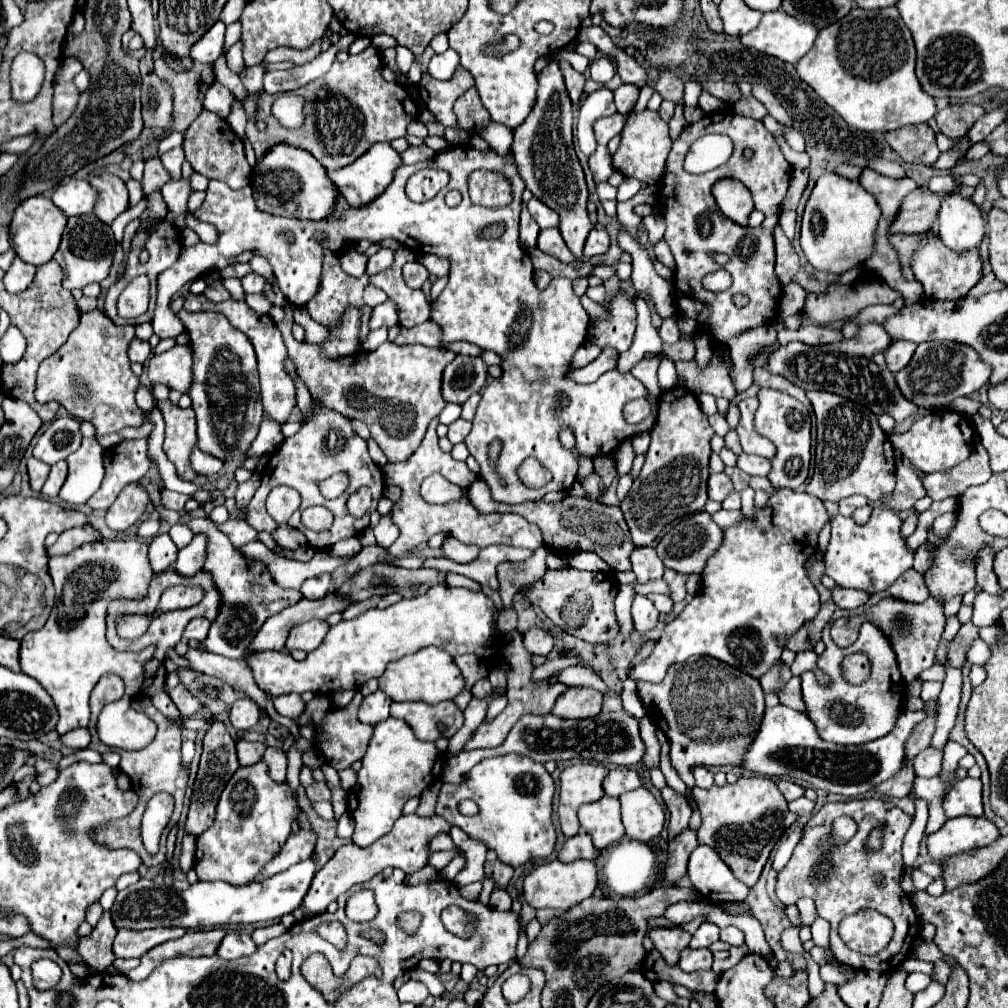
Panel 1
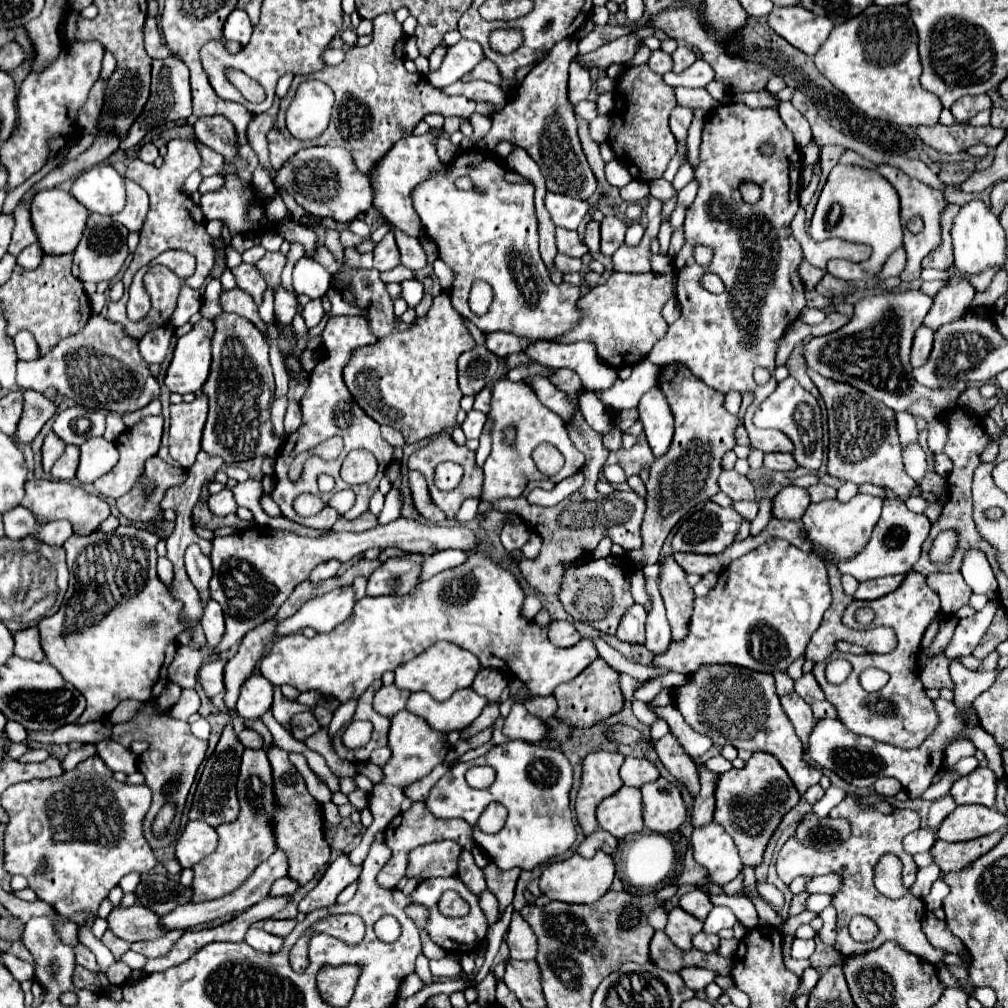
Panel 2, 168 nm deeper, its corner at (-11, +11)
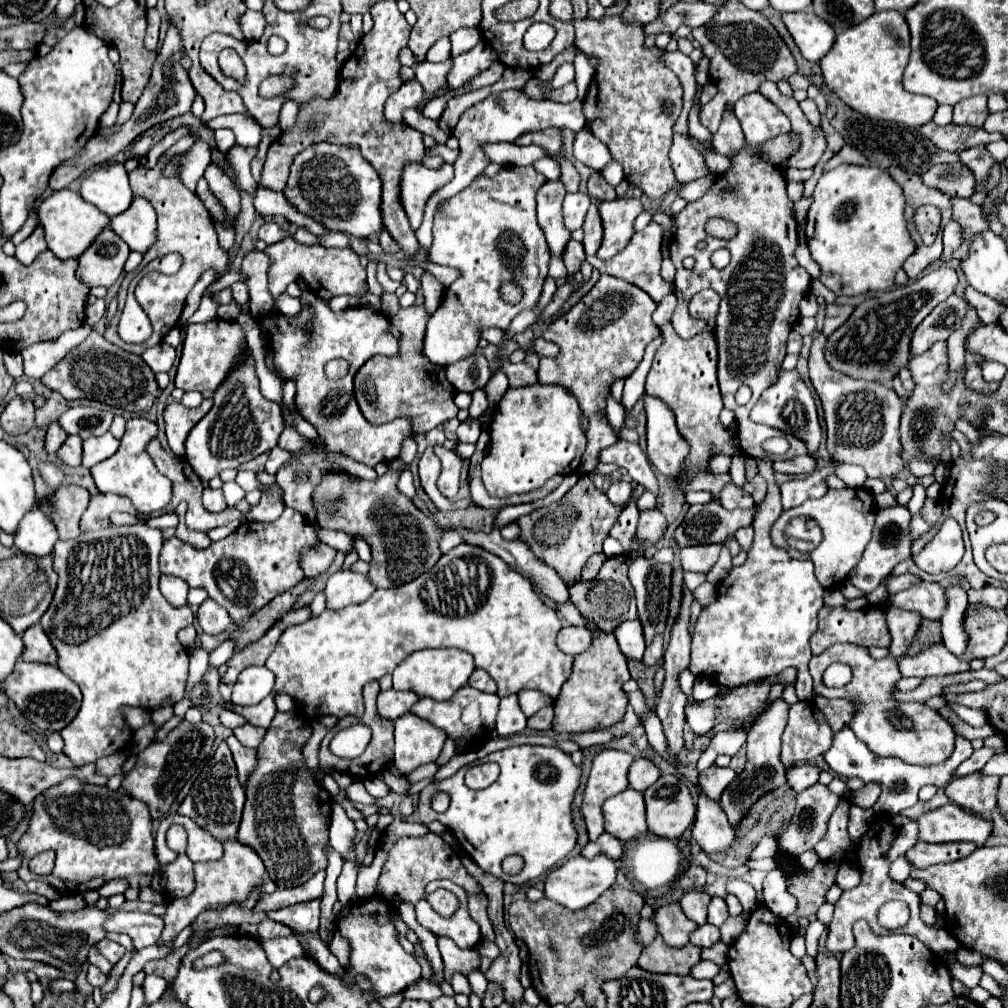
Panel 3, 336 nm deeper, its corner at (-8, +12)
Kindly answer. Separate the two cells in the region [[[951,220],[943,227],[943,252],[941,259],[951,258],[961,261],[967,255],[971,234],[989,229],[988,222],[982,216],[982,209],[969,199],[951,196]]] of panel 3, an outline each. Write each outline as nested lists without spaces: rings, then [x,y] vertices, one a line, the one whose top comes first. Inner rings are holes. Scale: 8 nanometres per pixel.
[[[951,196],[952,214],[951,220],[956,220],[961,227],[963,241],[952,253],[952,258],[961,261],[967,255],[969,248],[969,238],[971,234],[989,229],[988,222],[982,216],[982,209],[969,199]]]
[[[950,220],[945,224],[943,232],[944,245],[941,259],[948,262],[953,257],[953,251],[958,248],[963,241],[963,236],[961,234],[961,227],[959,223],[956,223],[956,220]]]

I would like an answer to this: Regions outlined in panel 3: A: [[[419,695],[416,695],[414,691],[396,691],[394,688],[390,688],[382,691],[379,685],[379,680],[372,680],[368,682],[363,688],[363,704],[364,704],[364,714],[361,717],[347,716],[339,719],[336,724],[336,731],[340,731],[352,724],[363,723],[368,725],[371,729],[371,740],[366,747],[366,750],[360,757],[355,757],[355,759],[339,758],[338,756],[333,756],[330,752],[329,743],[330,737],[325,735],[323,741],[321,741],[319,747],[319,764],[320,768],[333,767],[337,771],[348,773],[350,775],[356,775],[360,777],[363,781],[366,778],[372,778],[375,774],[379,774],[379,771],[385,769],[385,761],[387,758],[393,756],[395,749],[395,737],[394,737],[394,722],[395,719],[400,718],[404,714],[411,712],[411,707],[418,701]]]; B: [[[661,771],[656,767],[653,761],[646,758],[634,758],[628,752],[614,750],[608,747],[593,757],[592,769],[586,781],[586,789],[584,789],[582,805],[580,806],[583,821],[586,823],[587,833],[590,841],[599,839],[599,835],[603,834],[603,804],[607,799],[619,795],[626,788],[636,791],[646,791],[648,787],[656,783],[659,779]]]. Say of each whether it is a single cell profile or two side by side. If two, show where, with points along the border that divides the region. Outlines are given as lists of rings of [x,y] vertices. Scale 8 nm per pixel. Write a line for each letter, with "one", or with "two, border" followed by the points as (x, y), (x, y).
A: two, border (380, 689), (376, 695), (376, 709), (382, 716), (392, 721)
B: two, border (634, 758), (626, 774), (628, 787)

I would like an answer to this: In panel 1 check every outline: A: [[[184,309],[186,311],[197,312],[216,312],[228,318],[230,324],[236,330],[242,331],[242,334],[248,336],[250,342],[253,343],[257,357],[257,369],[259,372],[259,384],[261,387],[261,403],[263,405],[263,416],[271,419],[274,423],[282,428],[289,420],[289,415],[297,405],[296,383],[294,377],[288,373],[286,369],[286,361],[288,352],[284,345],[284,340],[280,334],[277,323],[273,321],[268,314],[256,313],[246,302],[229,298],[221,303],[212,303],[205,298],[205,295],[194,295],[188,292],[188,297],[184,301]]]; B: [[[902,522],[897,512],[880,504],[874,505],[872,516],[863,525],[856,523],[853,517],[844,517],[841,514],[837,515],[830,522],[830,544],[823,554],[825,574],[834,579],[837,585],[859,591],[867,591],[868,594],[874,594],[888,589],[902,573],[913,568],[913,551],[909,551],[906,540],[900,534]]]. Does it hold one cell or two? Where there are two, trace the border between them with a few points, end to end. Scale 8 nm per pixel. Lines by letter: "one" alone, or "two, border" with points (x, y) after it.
A: one
B: one

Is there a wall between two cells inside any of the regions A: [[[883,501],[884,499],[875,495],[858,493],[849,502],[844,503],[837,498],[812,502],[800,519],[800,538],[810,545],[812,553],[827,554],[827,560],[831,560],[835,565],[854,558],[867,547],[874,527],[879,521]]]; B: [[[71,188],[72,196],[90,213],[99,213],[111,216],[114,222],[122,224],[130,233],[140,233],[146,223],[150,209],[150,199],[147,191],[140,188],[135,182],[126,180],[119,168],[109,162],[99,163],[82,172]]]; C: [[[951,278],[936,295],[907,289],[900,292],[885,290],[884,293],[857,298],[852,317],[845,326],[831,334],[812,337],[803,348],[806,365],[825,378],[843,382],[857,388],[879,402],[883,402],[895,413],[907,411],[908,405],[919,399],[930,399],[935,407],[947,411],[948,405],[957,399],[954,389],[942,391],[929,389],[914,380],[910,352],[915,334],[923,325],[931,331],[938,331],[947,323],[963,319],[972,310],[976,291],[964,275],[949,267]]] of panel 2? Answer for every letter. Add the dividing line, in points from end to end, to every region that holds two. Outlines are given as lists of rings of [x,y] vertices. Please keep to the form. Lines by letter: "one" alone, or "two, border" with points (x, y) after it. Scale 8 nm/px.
A: one
B: two, border (126, 180), (124, 205), (120, 211), (111, 216)
C: two, border (934, 295), (933, 305), (924, 316), (922, 324)

